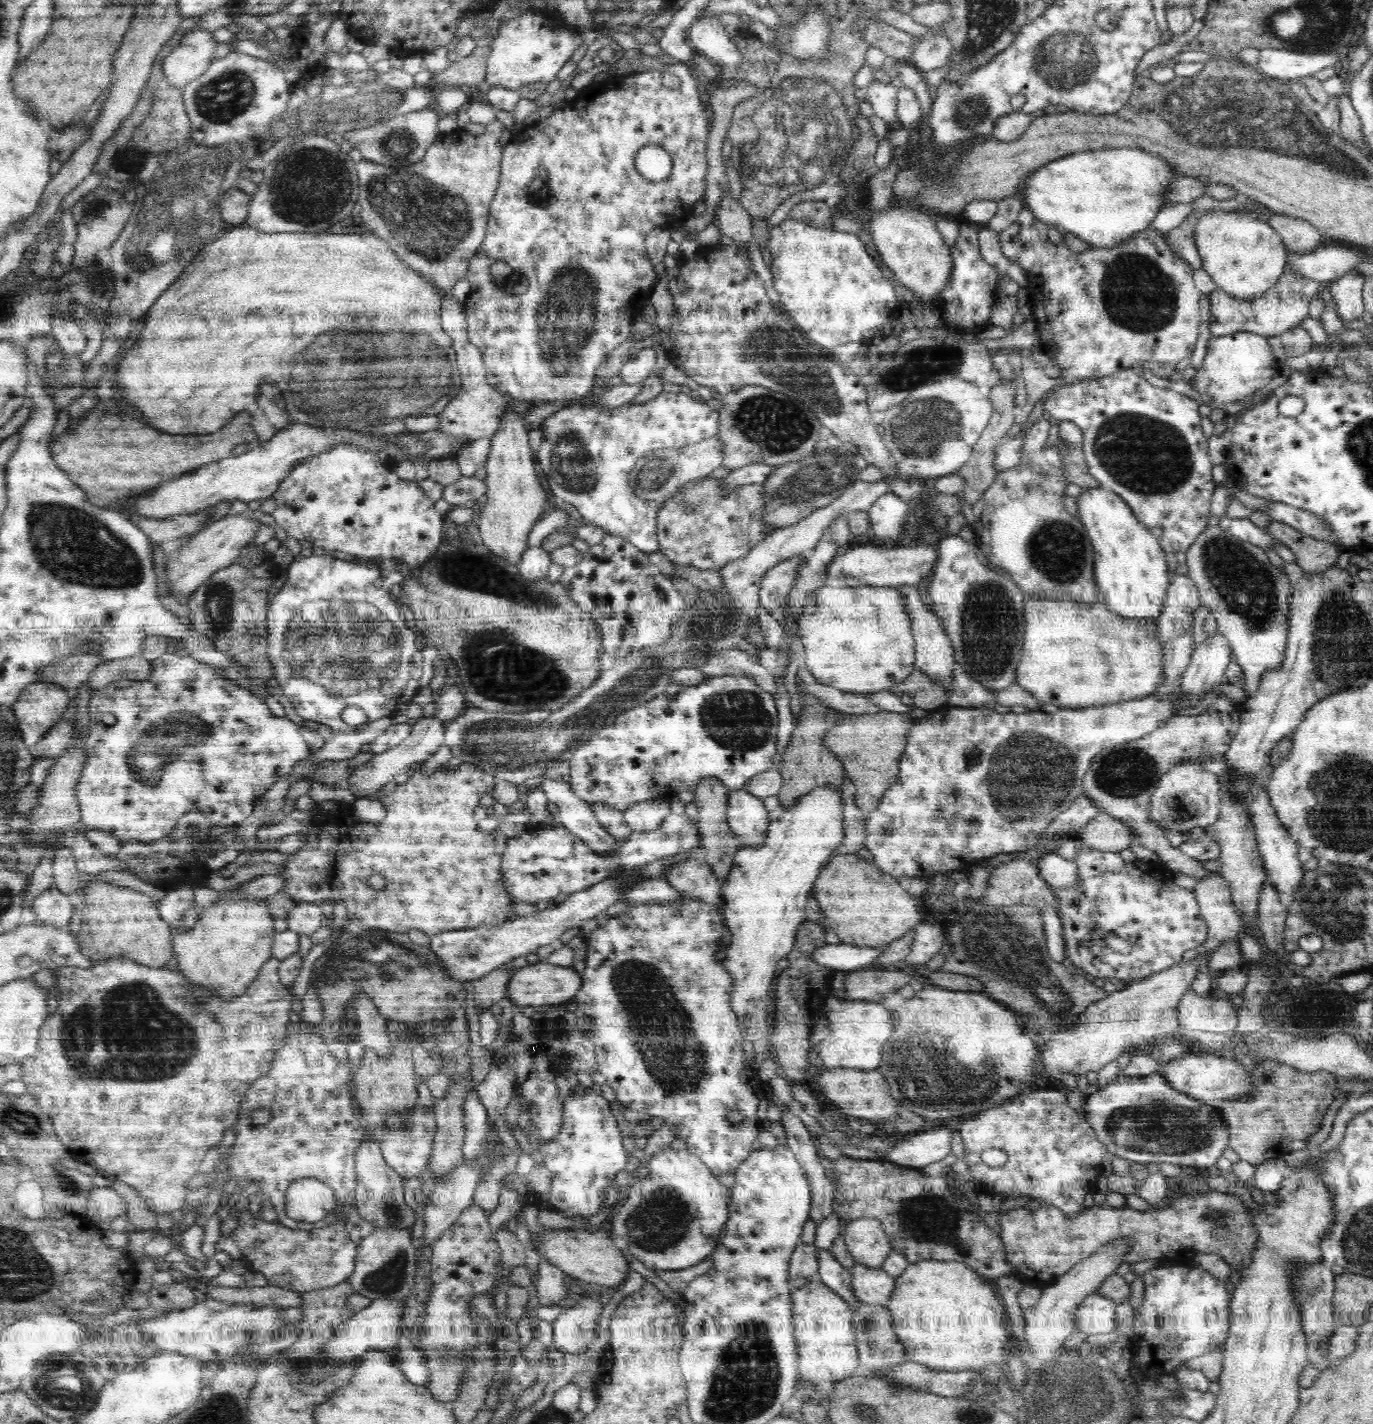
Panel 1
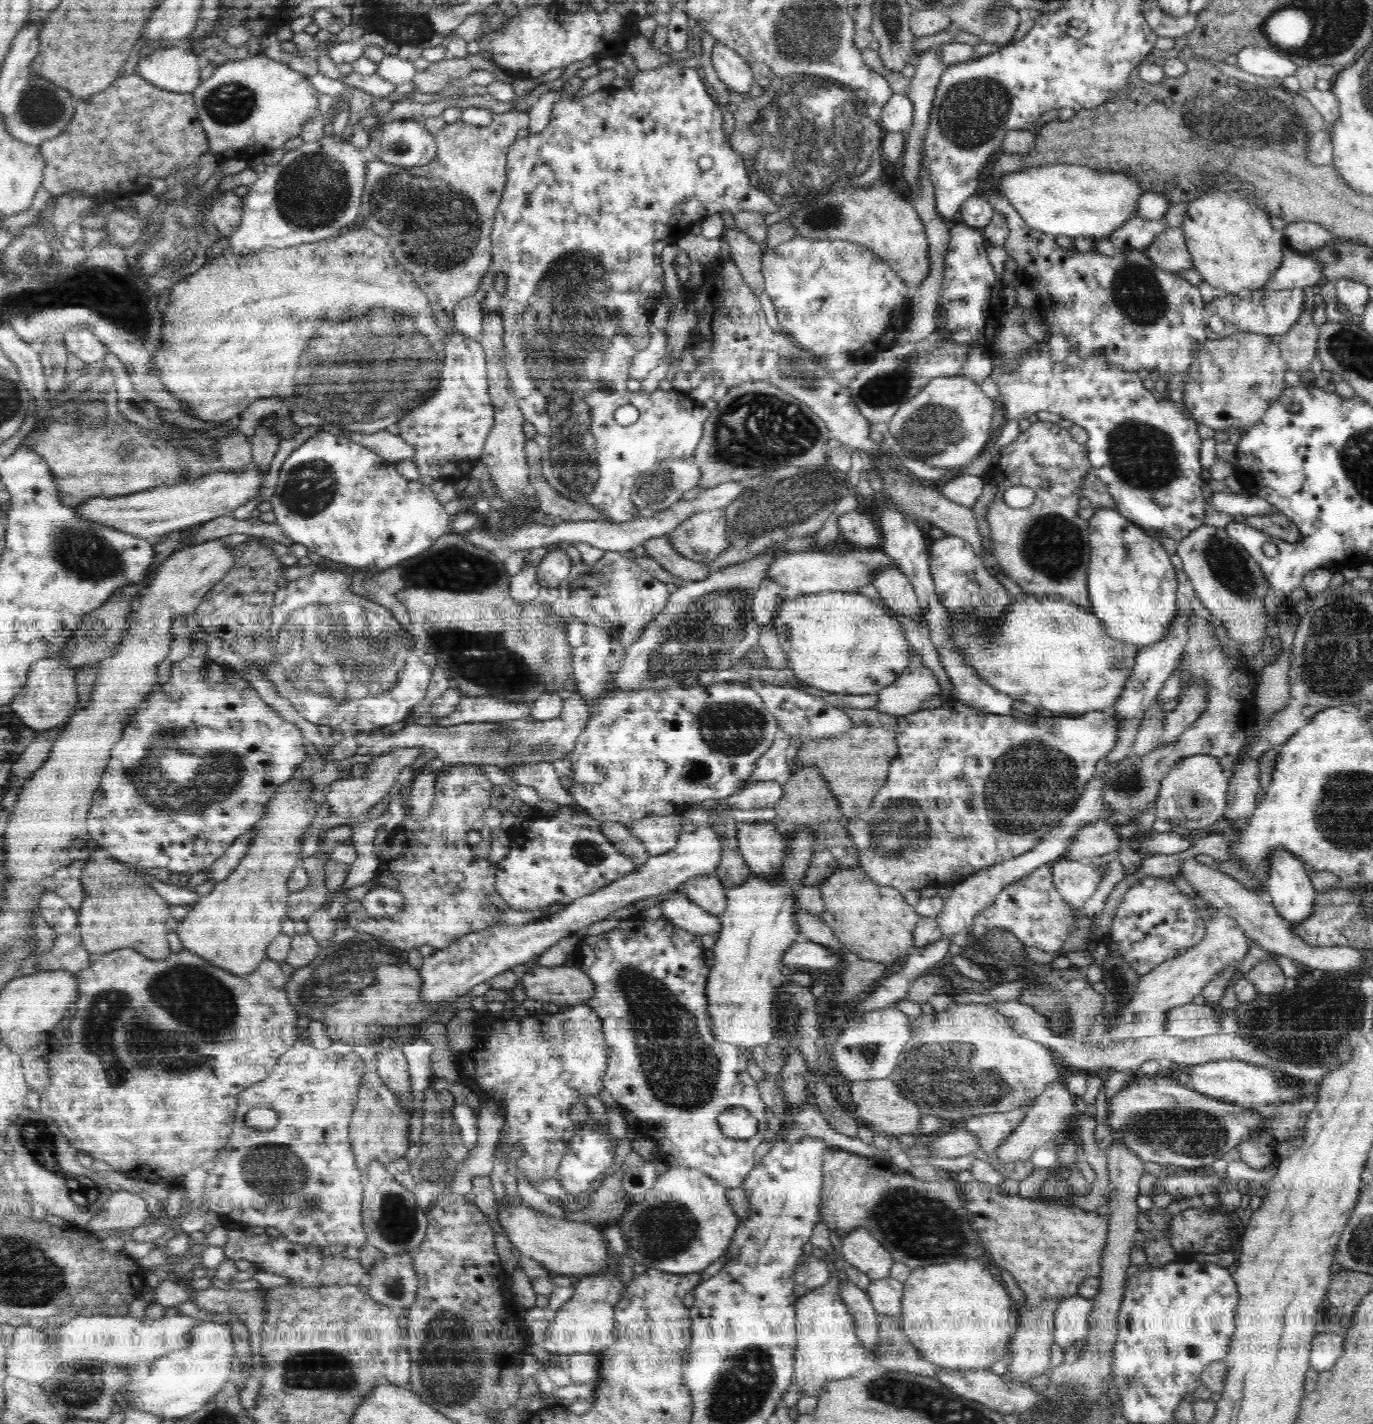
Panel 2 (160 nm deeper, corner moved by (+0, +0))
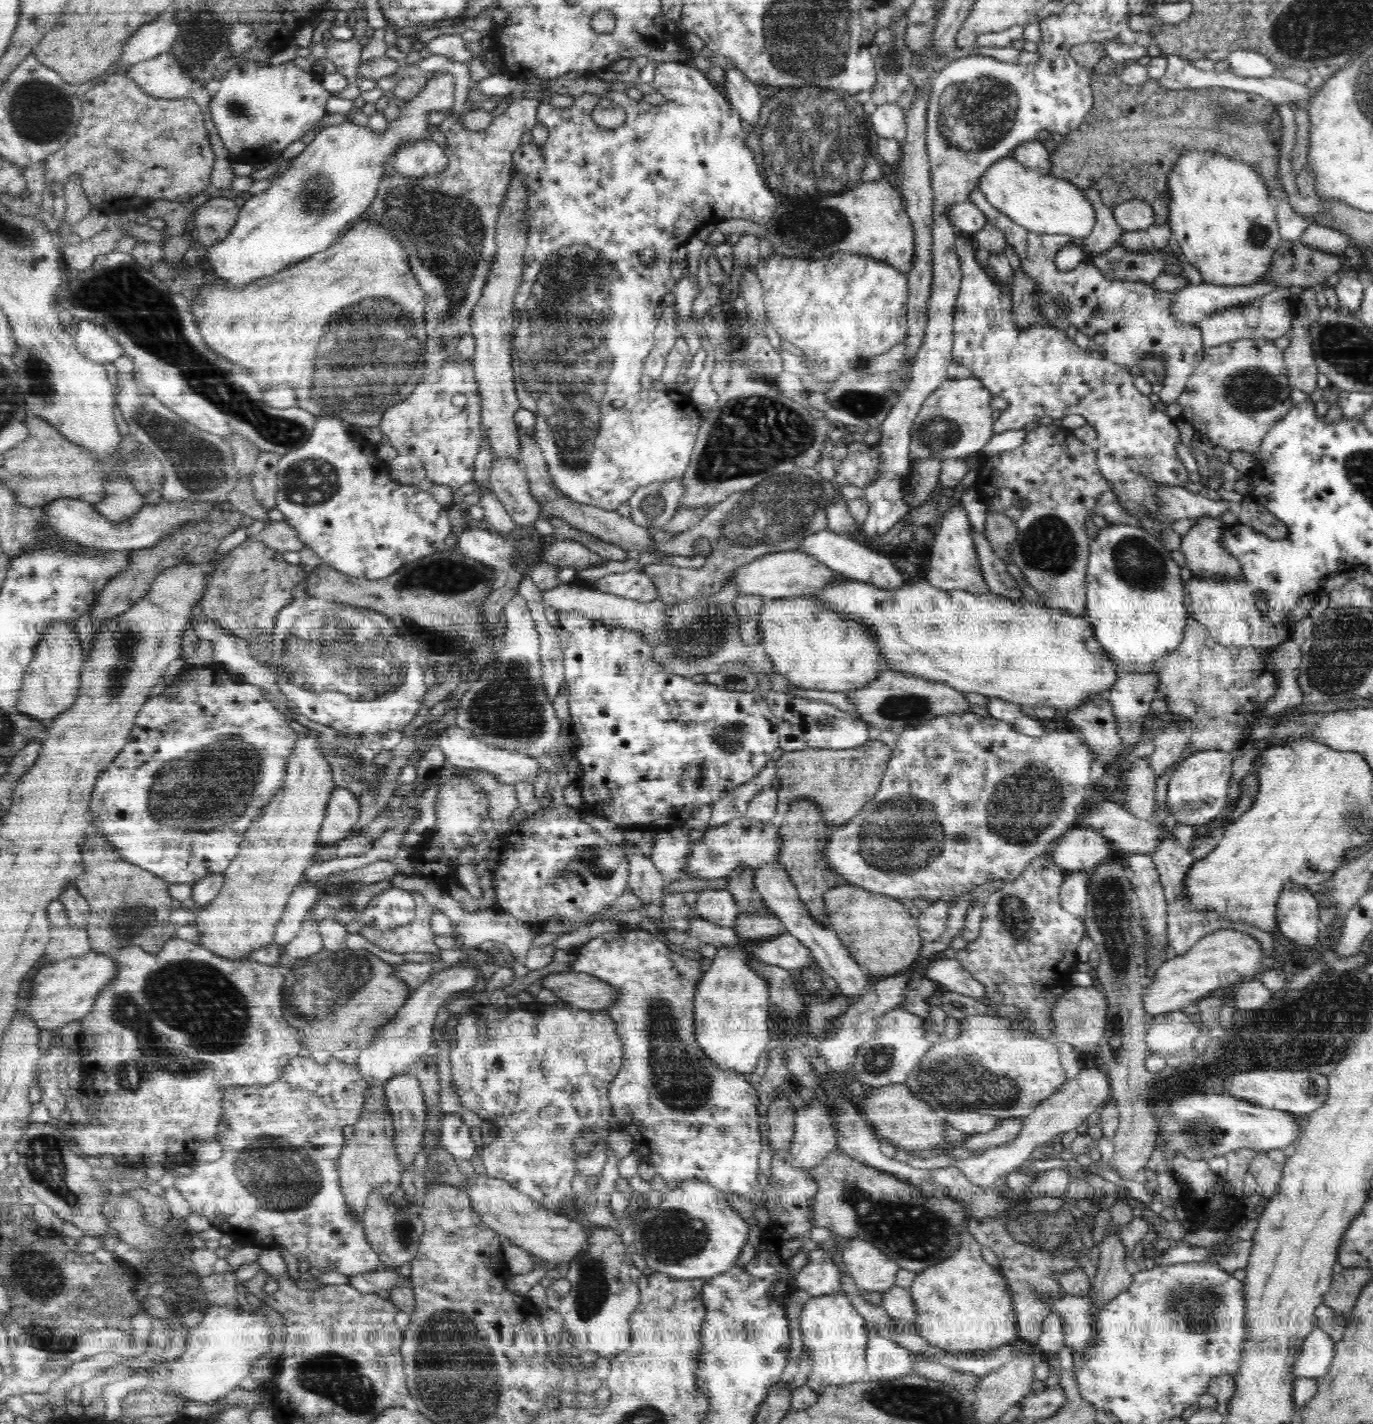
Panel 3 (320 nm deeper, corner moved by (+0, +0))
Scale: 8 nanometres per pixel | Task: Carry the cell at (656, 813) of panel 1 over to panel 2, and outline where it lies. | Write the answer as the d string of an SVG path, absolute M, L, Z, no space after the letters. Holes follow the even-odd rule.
M650 814L628 824L630 830L644 843L650 856L670 852L683 833L681 815Z

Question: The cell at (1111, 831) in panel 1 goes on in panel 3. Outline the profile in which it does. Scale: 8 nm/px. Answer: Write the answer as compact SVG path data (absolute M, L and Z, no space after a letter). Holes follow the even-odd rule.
M1075 825L1066 831L1047 852L1054 864L1066 872L1091 870L1112 852L1111 842L1090 827Z

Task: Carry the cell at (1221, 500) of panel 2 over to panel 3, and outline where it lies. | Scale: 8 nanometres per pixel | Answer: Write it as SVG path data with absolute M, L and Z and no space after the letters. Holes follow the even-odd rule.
M1160 486L1158 495L1159 520L1162 525L1169 525L1184 518L1218 517L1231 511L1225 500L1211 501L1199 493L1192 493L1185 487Z

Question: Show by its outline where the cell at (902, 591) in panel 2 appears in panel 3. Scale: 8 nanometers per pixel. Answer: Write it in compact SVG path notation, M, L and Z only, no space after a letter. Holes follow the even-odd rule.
M827 528L804 538L795 550L804 552L832 569L838 575L847 576L852 581L865 582L875 587L890 590L907 582L908 575L896 568L894 560L878 554L853 536L836 534Z

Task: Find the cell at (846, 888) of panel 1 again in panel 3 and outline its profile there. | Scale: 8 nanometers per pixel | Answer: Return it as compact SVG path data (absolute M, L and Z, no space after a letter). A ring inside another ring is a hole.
M846 882L828 888L824 903L829 925L866 974L892 977L914 968L924 941L919 936L917 919L899 900Z

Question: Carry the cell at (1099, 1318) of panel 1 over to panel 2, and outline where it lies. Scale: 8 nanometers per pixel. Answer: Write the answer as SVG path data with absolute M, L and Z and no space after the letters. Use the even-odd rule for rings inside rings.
M1076 1294L1064 1299L1054 1313L1053 1343L1063 1349L1086 1336L1089 1314L1093 1306L1089 1299Z

